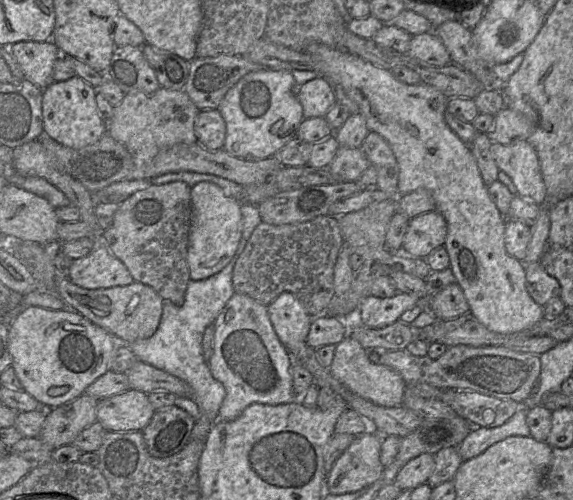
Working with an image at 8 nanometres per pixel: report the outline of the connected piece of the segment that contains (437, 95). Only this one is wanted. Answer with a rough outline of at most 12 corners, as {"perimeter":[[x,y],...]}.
{"perimeter":[[311,43],[315,72],[389,144],[399,195],[431,193],[469,313],[490,331],[545,315],[449,99]]}

